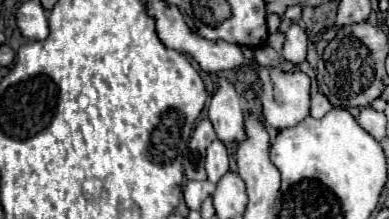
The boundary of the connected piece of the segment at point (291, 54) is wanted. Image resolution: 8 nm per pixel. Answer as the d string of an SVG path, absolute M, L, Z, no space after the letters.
M290 25L290 29L286 31L282 57L294 65L300 65L306 61L306 53L308 53L308 35L298 25Z

